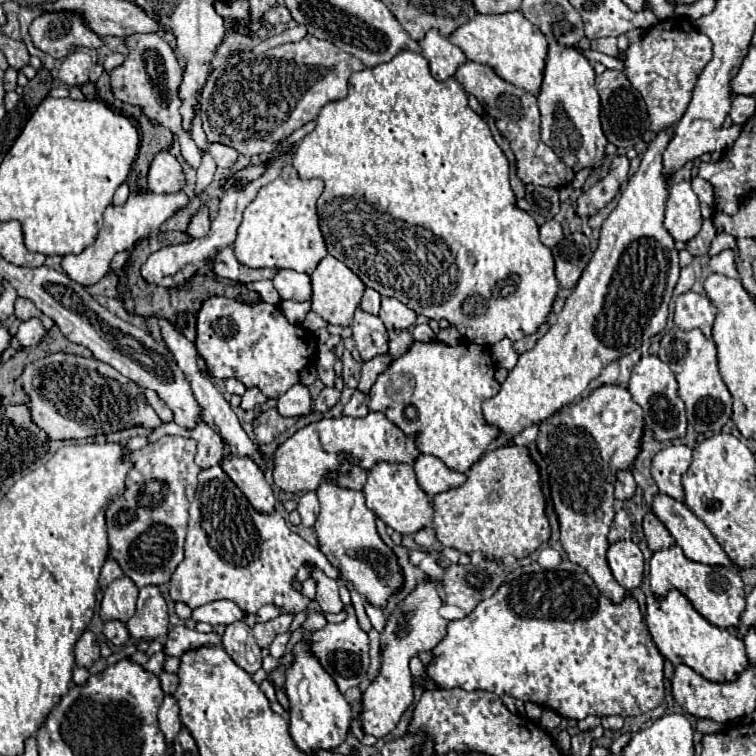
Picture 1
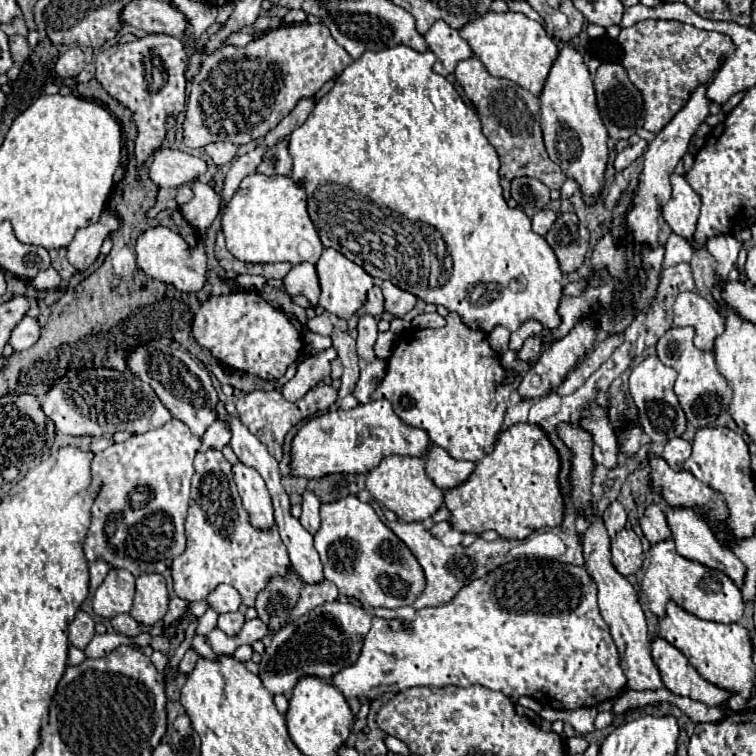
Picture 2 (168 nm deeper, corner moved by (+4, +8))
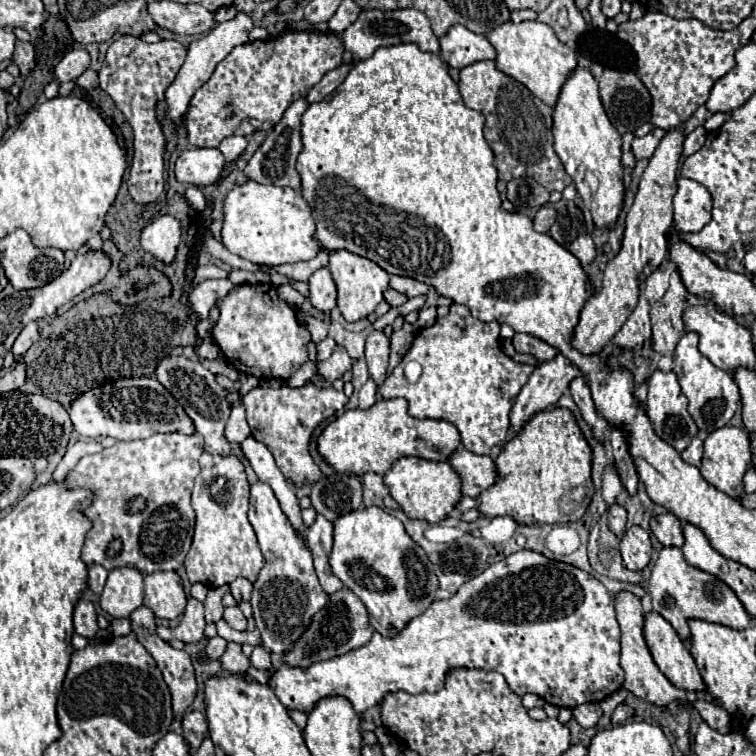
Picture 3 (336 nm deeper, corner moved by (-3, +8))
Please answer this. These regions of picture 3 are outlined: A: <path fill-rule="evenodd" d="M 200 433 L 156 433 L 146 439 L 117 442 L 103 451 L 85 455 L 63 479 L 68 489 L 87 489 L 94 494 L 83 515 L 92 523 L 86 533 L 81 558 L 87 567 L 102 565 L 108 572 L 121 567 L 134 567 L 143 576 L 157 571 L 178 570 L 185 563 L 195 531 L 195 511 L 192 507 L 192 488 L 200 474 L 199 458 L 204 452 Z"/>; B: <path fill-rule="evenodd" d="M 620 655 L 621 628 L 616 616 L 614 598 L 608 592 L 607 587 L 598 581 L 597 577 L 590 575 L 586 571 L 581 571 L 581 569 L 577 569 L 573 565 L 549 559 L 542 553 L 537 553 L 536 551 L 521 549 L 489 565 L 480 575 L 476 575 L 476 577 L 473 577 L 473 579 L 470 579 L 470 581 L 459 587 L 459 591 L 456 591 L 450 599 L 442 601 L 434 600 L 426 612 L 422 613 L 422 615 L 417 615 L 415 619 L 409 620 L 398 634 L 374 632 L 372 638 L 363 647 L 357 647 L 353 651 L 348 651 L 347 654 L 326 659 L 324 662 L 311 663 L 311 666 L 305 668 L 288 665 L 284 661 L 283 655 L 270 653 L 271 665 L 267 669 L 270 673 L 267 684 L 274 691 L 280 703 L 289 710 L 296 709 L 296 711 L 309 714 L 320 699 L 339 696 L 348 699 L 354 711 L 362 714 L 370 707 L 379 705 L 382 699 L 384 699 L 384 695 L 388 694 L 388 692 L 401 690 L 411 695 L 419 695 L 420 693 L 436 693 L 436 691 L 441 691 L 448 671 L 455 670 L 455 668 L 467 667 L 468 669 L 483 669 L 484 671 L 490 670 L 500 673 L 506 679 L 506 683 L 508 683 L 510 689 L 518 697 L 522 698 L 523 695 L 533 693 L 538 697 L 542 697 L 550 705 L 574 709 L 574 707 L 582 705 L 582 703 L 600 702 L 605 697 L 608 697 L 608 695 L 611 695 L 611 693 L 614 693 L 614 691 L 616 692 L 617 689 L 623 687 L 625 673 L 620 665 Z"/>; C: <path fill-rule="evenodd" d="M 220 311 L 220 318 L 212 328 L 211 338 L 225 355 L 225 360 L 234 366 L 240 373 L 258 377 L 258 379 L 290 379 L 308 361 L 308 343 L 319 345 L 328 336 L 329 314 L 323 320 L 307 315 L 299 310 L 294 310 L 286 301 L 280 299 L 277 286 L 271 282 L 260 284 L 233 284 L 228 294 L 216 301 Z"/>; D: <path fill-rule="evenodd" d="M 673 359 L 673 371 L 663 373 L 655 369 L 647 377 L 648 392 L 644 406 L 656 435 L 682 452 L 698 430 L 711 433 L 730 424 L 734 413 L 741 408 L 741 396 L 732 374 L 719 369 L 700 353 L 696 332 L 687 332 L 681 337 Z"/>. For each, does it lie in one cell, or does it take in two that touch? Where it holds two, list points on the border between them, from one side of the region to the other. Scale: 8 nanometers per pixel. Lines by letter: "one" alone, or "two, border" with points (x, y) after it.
A: one
B: one
C: two, border (297, 310), (297, 319), (310, 333), (311, 339)
D: two, border (673, 371), (681, 392), (687, 398), (687, 412), (699, 429)

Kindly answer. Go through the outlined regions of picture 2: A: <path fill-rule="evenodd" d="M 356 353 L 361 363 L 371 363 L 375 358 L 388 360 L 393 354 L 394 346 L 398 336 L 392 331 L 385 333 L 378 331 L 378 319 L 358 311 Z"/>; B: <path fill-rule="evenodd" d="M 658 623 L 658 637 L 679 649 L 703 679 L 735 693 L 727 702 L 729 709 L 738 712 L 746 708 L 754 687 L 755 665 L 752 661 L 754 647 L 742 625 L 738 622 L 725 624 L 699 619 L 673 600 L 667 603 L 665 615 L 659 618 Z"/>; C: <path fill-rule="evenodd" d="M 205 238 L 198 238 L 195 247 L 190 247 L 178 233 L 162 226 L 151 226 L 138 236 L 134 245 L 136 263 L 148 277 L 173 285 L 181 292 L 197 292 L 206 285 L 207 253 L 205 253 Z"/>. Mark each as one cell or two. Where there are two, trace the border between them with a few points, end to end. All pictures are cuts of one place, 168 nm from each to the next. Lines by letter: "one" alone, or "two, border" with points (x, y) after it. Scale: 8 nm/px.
A: two, border (379, 332), (373, 345), (375, 357)
B: one
C: one

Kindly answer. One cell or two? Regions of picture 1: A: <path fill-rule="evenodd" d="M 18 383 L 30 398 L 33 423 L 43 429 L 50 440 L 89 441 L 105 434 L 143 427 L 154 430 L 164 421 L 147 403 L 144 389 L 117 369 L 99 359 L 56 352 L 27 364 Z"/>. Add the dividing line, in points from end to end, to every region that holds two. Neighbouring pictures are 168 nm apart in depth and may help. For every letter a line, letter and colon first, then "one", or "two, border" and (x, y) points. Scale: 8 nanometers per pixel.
A: one

